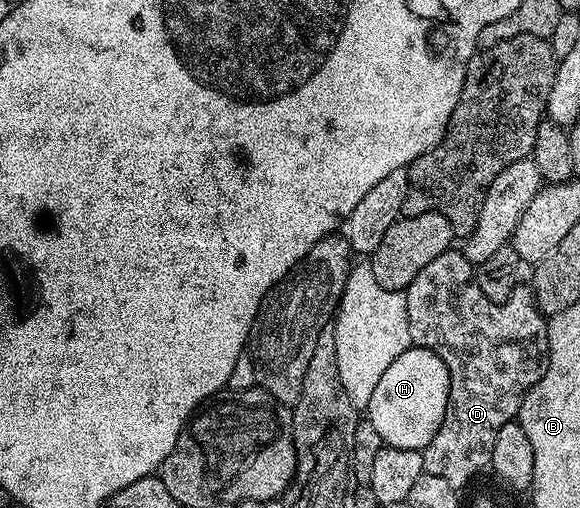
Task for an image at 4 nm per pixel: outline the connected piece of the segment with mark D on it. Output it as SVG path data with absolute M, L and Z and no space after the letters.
M457 249L444 251L439 257L435 257L435 261L431 261L431 265L426 265L419 272L419 277L415 277L415 281L411 281L411 285L405 288L403 294L407 301L407 329L413 338L412 346L431 349L431 353L438 355L443 361L443 365L447 365L449 370L449 400L447 401L447 409L443 413L443 421L439 425L435 437L431 437L429 444L420 450L423 457L423 469L426 475L443 477L443 481L447 481L455 488L467 487L469 476L476 473L477 467L481 467L485 463L485 459L488 459L489 446L493 441L495 430L514 422L520 416L521 403L525 400L526 393L541 380L543 373L547 369L549 364L549 324L547 316L538 309L537 302L533 296L532 286L529 285L518 285L511 293L511 297L507 297L501 303L496 303L487 297L483 297L483 289L479 289L477 284L474 264L470 263L469 258Z

